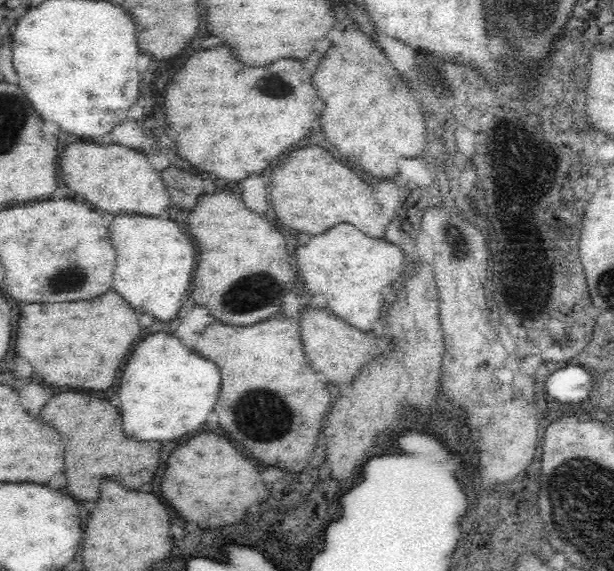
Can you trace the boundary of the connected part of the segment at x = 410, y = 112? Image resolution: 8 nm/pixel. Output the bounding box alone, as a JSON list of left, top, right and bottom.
[313,24,427,179]

